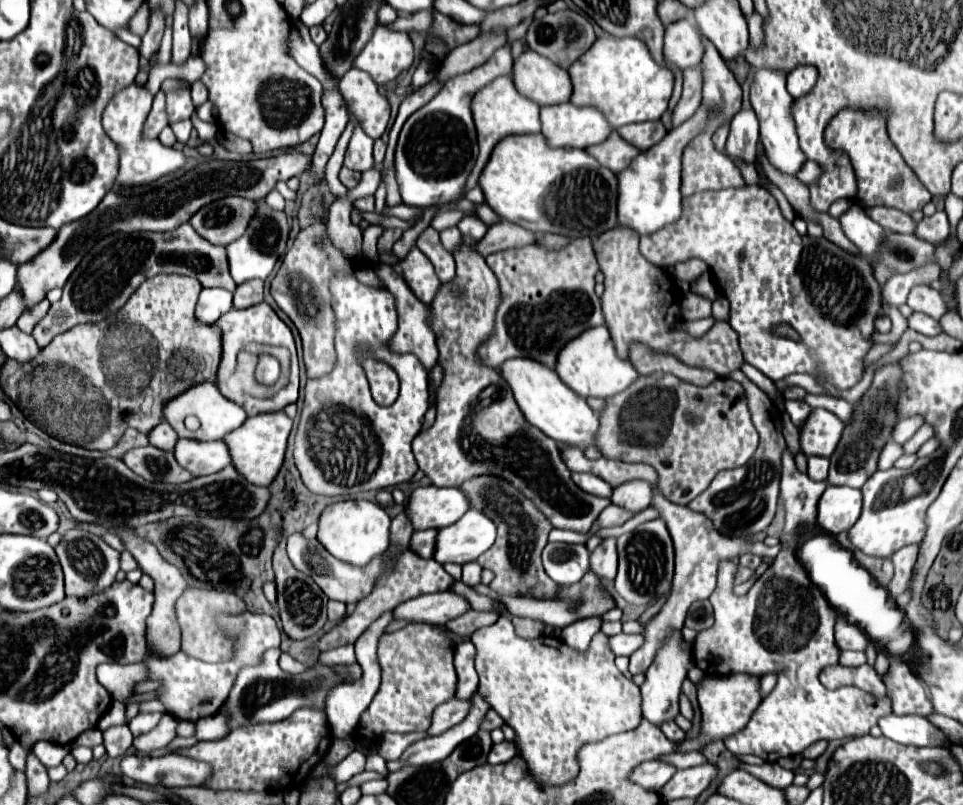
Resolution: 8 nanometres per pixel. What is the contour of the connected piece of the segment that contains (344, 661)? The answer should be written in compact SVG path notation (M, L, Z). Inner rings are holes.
M348 644L348 646L338 646L334 650L328 650L328 652L322 652L318 656L318 662L322 666L354 666L356 664L356 658L354 658L354 646Z

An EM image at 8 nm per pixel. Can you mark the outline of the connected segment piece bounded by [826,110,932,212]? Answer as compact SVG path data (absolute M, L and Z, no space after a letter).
M838 112L838 116L834 116L834 120L828 124L826 140L832 146L844 148L844 152L848 152L854 172L858 176L858 202L862 206L892 206L900 208L902 212L912 212L922 210L924 204L930 202L930 192L916 180L916 174L910 172L900 152L888 138L884 128L884 116L880 116L880 112Z

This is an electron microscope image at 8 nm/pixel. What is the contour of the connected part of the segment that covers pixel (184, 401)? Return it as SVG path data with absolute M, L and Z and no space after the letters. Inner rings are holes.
M204 382L204 384L198 384L196 388L190 388L188 392L184 392L184 396L176 396L176 400L170 400L170 404L164 406L164 418L178 432L180 438L222 440L228 432L232 432L232 430L236 430L238 426L244 424L246 410L242 406L238 406L236 402L228 400L226 396L222 396L222 392L218 390L216 384ZM186 416L196 416L200 420L200 428L194 430L194 432L186 432L186 428L184 428Z

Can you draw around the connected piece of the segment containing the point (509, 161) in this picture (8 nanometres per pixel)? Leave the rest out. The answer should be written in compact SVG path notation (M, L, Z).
M542 134L500 140L478 182L484 190L486 204L500 218L532 232L552 232L566 238L598 238L618 226L616 174L600 166L586 150L552 148Z

